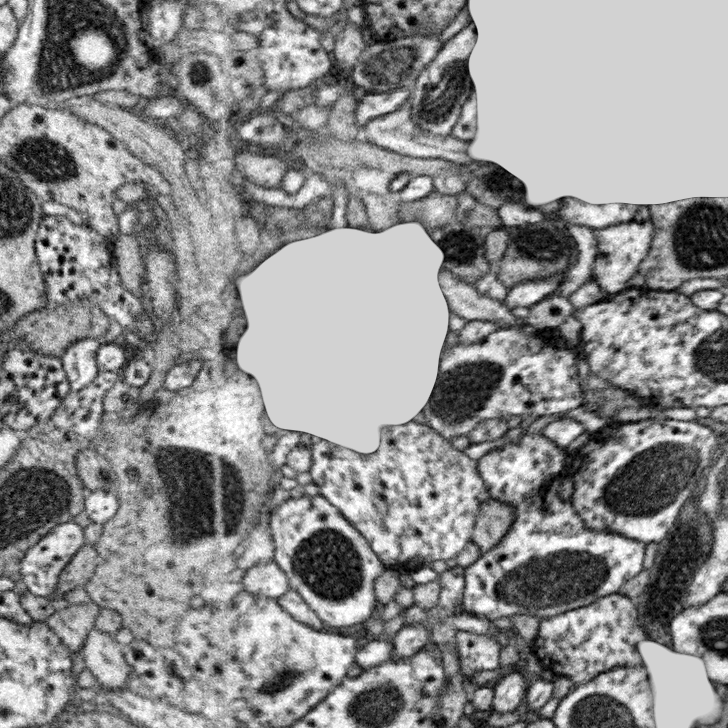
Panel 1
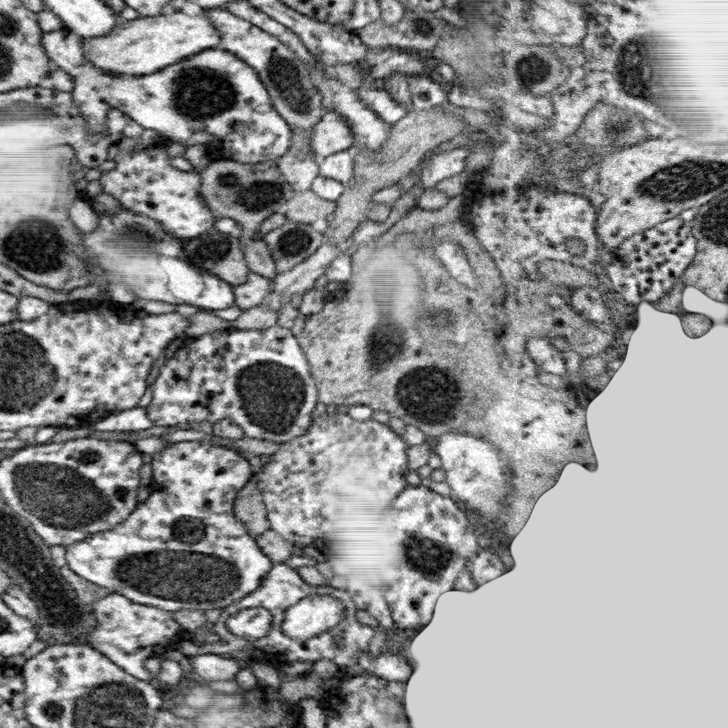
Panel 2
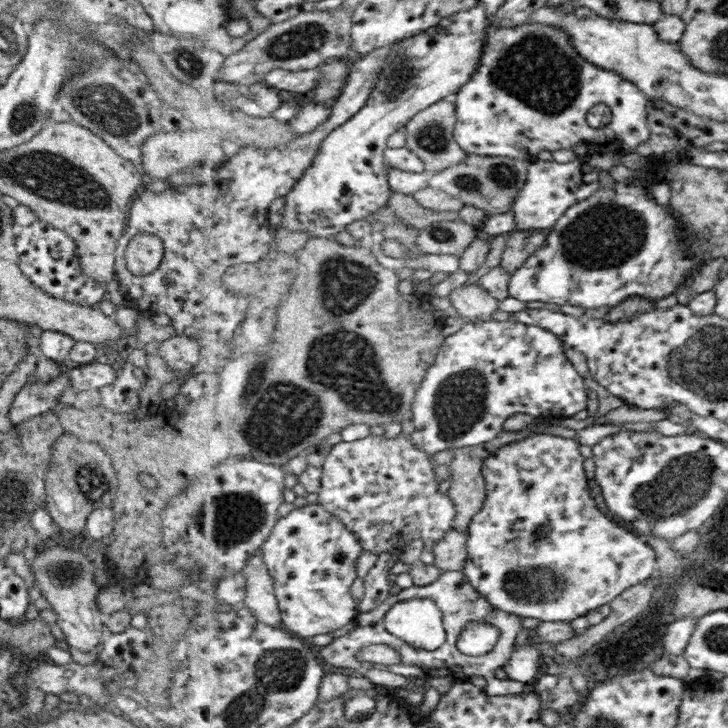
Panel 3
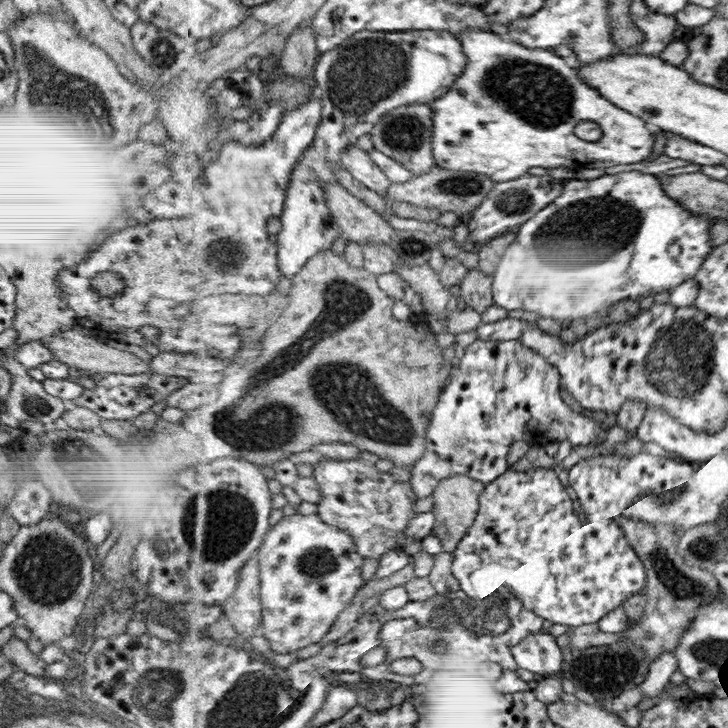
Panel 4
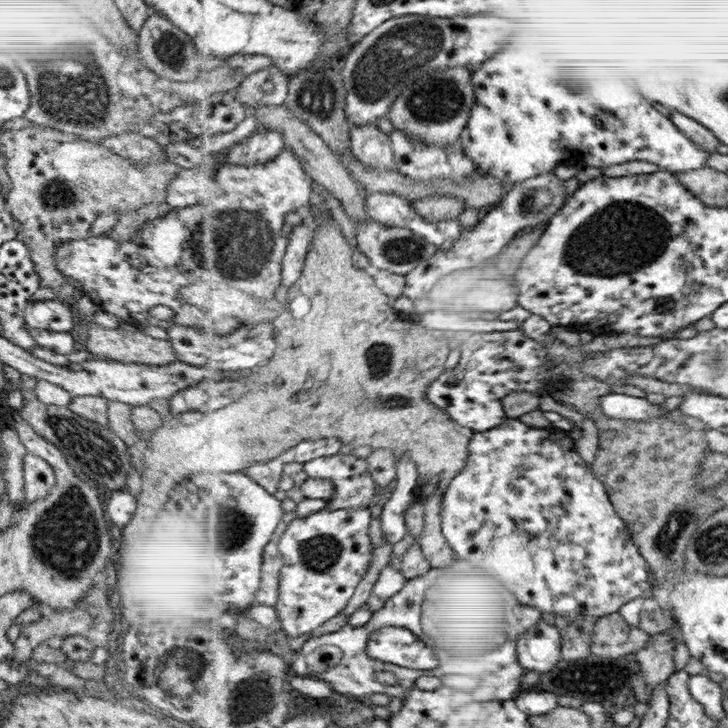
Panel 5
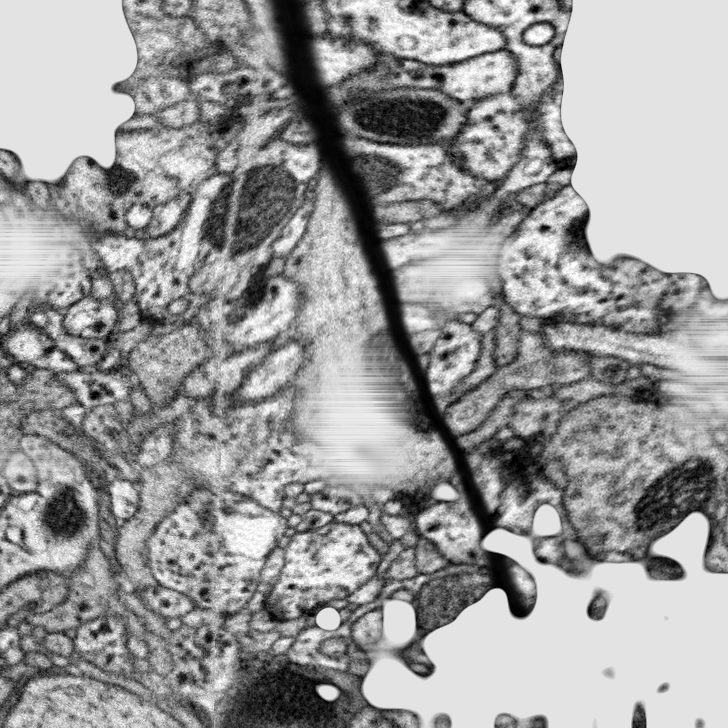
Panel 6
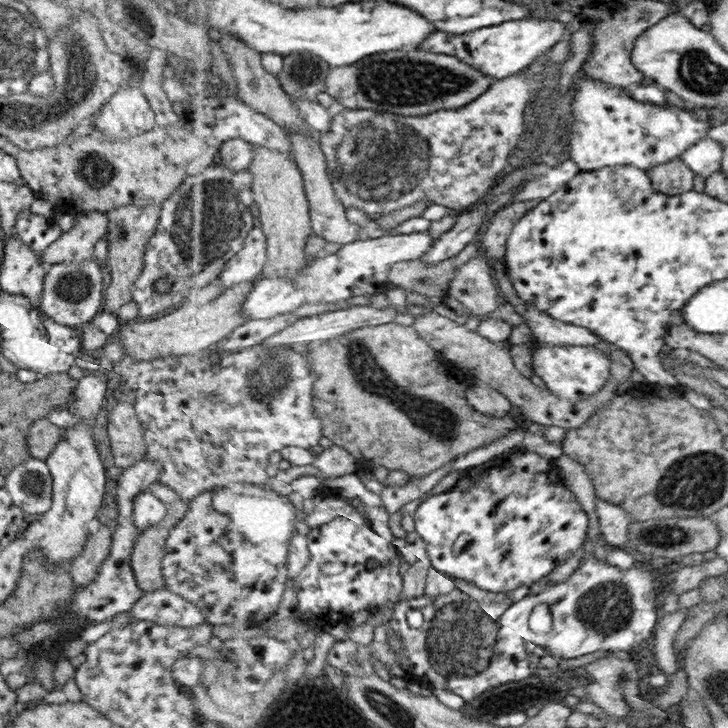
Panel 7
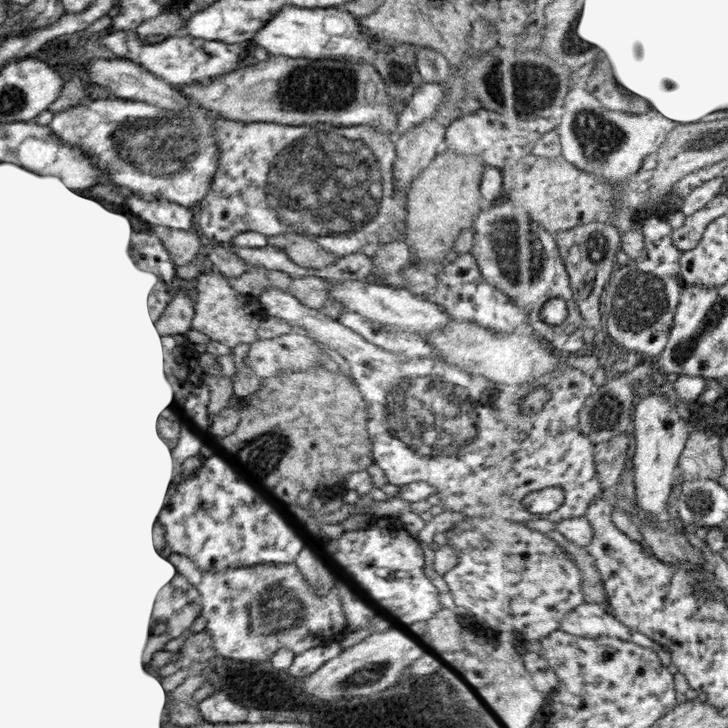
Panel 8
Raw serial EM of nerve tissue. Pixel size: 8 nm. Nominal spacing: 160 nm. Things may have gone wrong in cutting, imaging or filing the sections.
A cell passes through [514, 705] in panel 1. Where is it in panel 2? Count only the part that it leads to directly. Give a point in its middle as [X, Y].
[213, 668]

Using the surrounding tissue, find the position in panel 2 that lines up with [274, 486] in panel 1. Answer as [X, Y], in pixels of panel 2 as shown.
[455, 480]

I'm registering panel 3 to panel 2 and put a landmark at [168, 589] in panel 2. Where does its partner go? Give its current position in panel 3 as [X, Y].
[559, 596]

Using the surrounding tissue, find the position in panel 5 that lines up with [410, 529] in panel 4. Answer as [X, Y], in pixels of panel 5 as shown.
[403, 493]

